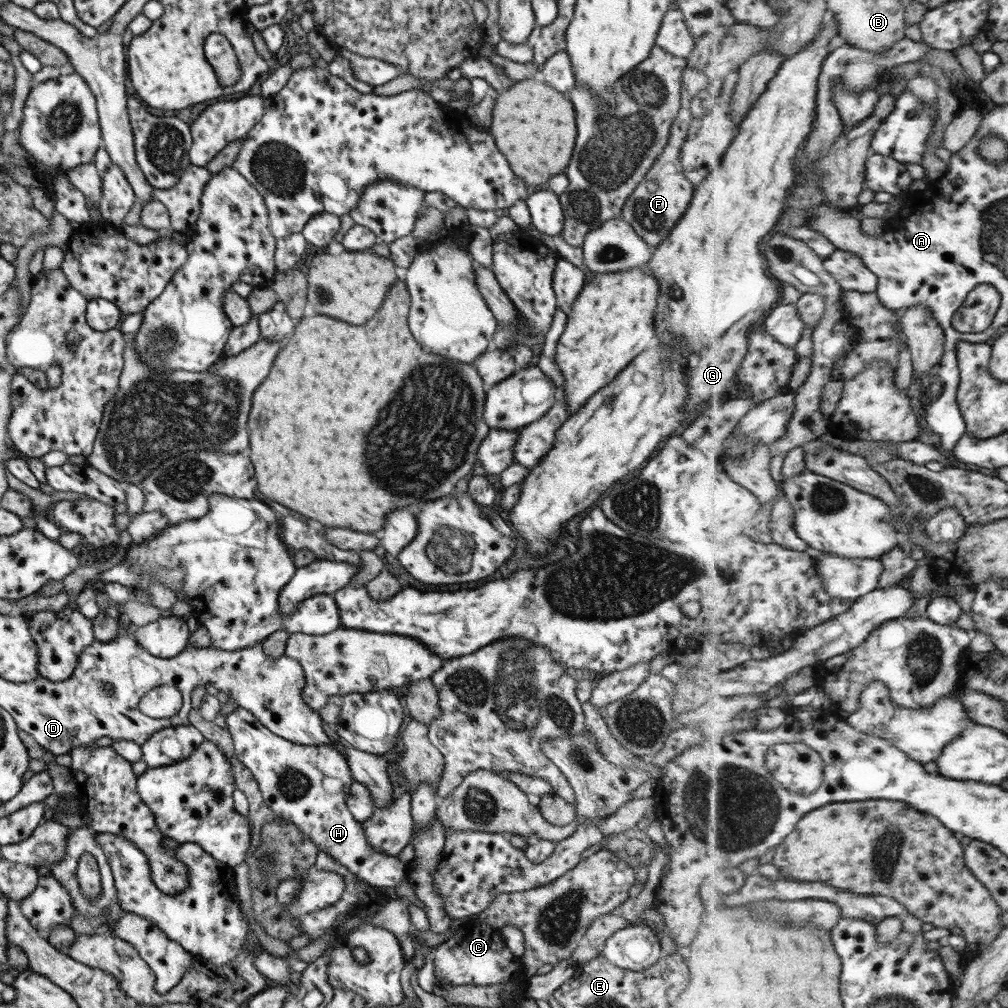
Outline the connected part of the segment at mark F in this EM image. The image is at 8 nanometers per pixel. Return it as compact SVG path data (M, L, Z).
M686 66L680 76L680 105L677 116L670 126L669 136L666 145L662 148L661 154L653 161L641 182L633 189L633 192L626 198L621 208L622 218L639 238L647 245L656 247L666 239L671 228L680 220L685 212L689 201L692 199L693 185L685 178L681 163L679 162L679 150L686 137L686 130L693 119L689 112L689 105L692 97L709 85L702 70L695 70Z

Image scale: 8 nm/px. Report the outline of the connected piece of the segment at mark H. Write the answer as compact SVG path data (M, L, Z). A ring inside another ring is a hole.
M239 707L233 708L232 712L226 716L225 724L227 726L224 730L231 738L235 759L249 769L259 787L262 801L276 816L280 816L286 822L293 823L295 827L299 827L299 831L309 837L309 841L313 842L317 851L324 850L332 857L332 860L345 866L345 869L349 869L359 879L365 880L374 887L393 889L397 884L407 880L407 875L404 872L407 865L395 858L373 851L366 844L363 826L347 810L345 795L347 795L347 788L353 780L349 778L347 761L337 746L333 744L312 746L288 742L264 728L257 718L252 716L251 712Z

